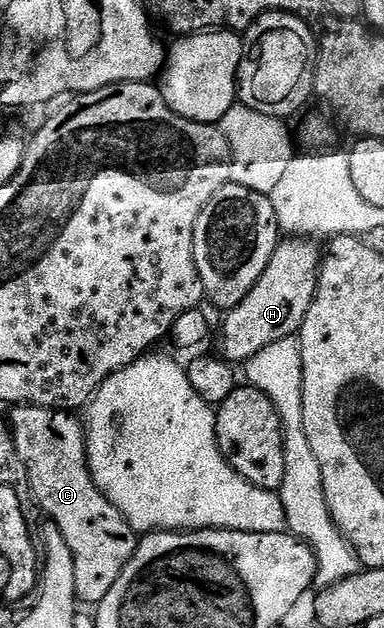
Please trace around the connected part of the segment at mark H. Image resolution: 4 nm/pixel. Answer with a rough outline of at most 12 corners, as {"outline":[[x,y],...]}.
{"outline":[[279,242],[221,320],[216,351],[244,365],[301,332],[323,248]]}

